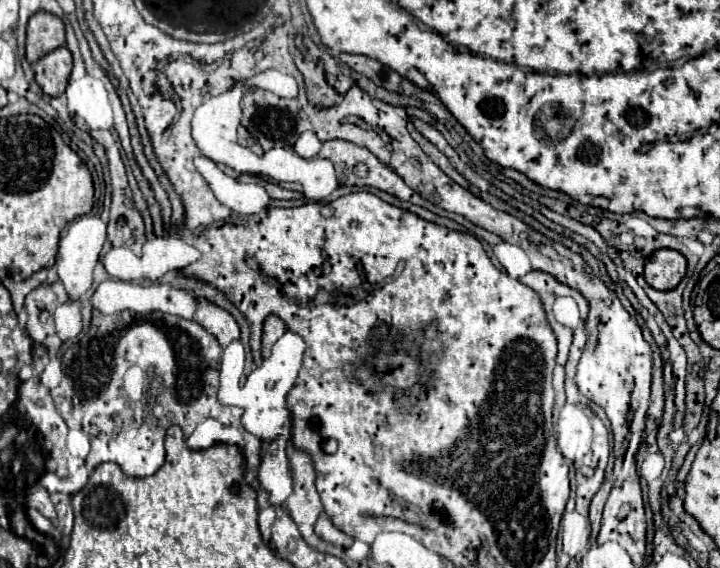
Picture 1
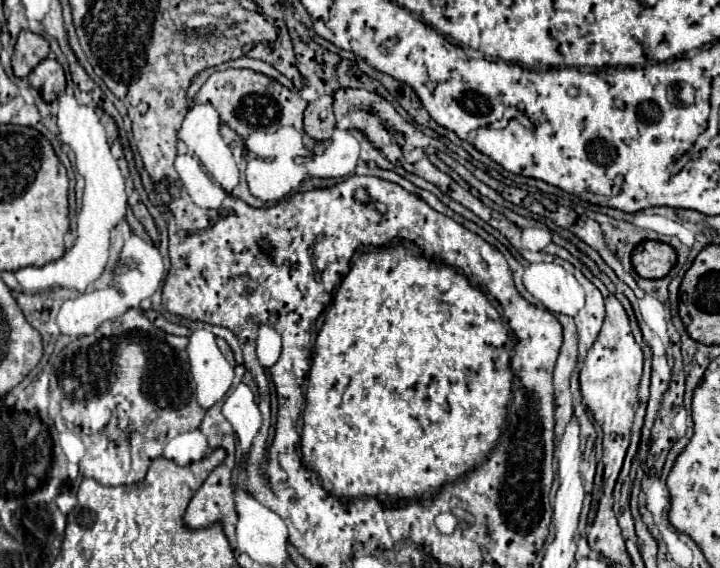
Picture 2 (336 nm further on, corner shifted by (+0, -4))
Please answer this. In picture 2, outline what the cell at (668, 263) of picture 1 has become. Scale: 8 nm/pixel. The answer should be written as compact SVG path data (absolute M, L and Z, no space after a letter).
M658 241L640 243L632 253L632 265L644 279L662 279L676 263L676 251Z

